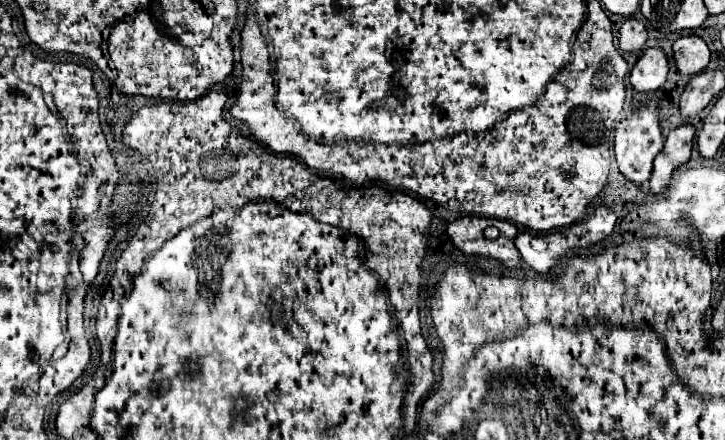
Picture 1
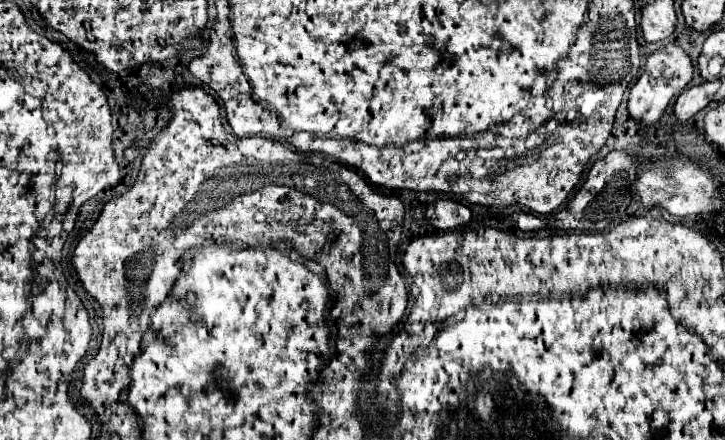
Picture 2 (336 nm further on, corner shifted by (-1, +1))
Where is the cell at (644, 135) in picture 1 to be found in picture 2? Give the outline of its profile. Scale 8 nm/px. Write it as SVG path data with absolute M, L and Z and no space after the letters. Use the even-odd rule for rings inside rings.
M664 45L662 49L654 51L648 59L646 59L646 69L642 73L642 77L636 81L636 85L630 89L630 97L628 97L628 113L634 121L638 121L638 125L642 125L644 129L652 127L666 111L670 99L674 95L680 95L686 85L692 81L694 75L694 67L690 63L690 57L676 45Z

